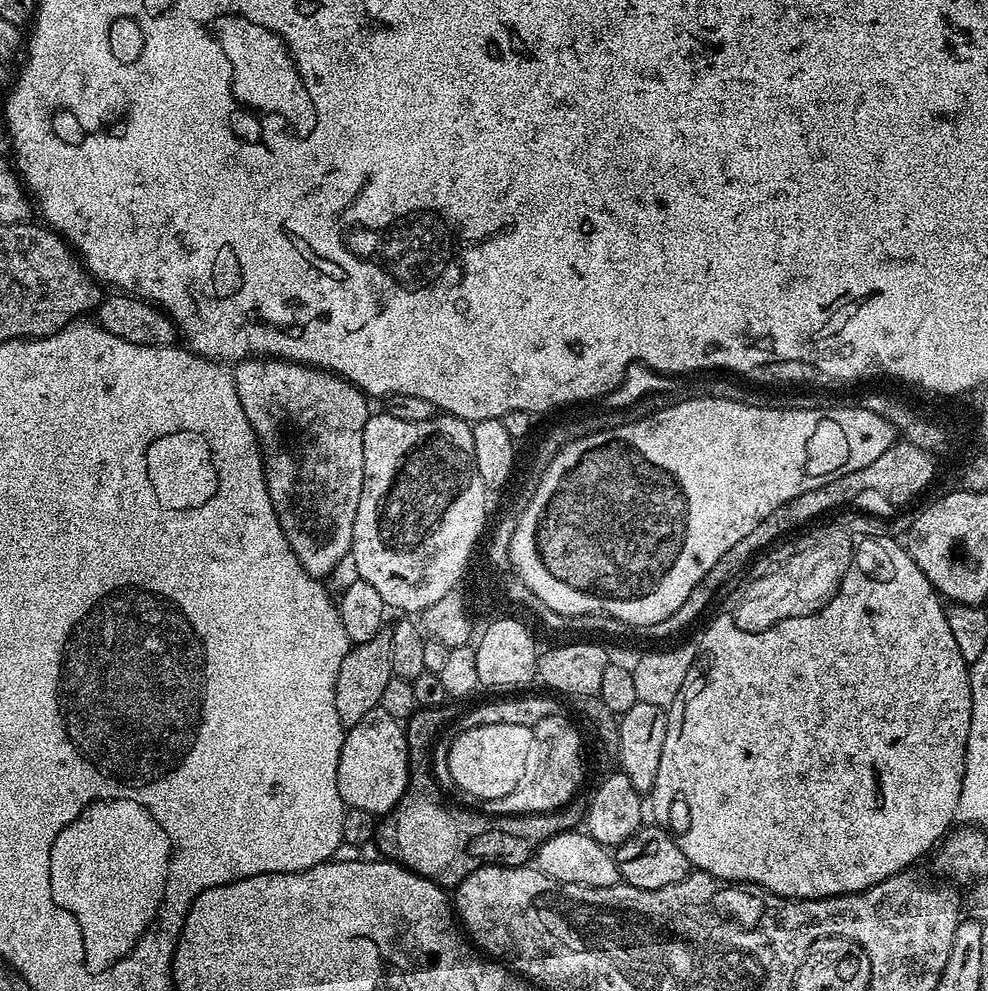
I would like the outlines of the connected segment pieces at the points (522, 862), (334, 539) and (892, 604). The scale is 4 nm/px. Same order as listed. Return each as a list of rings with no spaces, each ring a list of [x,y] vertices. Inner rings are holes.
[[[417,707],[416,713],[406,720],[408,788],[399,804],[379,821],[374,844],[384,851],[381,853],[387,859],[433,880],[445,890],[452,890],[474,870],[487,864],[525,867],[547,840],[581,827],[586,816],[586,804],[583,799],[573,798],[552,812],[531,812],[522,816],[485,816],[479,810],[467,812],[464,808],[447,804],[433,776],[430,757],[436,740],[458,715],[457,709],[448,707]]]
[[[249,358],[235,365],[234,375],[238,402],[242,402],[246,418],[250,418],[256,439],[266,449],[264,477],[286,538],[306,574],[325,578],[343,560],[345,563],[352,551],[354,514],[358,514],[358,498],[362,498],[364,481],[362,440],[370,415],[369,397],[335,372],[326,372],[310,364],[295,364],[292,360]],[[283,436],[288,436],[292,443],[292,456],[288,452],[280,452],[280,439]]]
[[[870,534],[866,538],[864,548],[860,549],[856,566],[848,571],[849,580],[845,581],[844,592],[841,592],[835,604],[809,620],[800,623],[790,623],[787,626],[772,627],[765,635],[746,634],[745,631],[737,631],[734,622],[728,616],[717,615],[717,620],[708,624],[708,629],[701,634],[696,644],[696,657],[682,682],[682,690],[679,696],[674,698],[668,712],[668,725],[666,726],[666,742],[662,746],[662,762],[658,762],[658,778],[654,778],[654,786],[650,793],[650,816],[657,825],[669,832],[678,842],[678,850],[686,854],[689,865],[693,869],[708,872],[718,880],[735,882],[737,884],[757,884],[765,888],[767,892],[773,892],[786,898],[795,900],[825,900],[828,896],[845,896],[851,892],[865,892],[870,886],[890,878],[894,874],[911,869],[912,864],[919,856],[924,856],[933,851],[948,835],[953,827],[952,819],[958,816],[958,802],[962,794],[962,778],[964,777],[964,759],[966,758],[966,738],[970,734],[970,714],[972,713],[972,695],[970,694],[970,678],[968,669],[970,665],[962,658],[962,650],[954,643],[954,637],[950,635],[950,625],[946,623],[946,608],[938,595],[935,586],[922,574],[922,570],[914,562],[914,558],[908,553],[907,547],[888,536],[876,536]]]

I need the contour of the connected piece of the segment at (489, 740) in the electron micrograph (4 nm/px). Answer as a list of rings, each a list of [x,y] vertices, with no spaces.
[[[483,724],[476,729],[466,730],[458,734],[452,741],[449,750],[449,772],[452,783],[458,789],[476,796],[477,801],[502,798],[518,786],[522,778],[522,770],[526,770],[526,754],[530,754],[532,730],[526,724]]]

